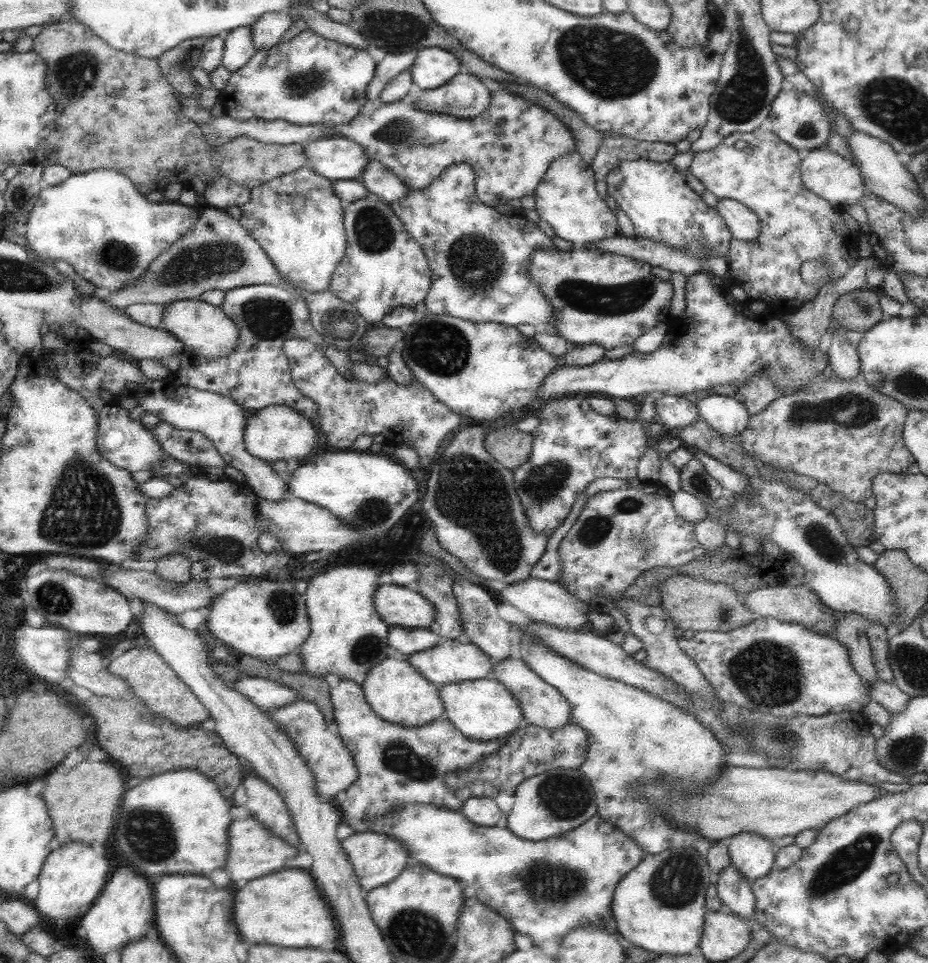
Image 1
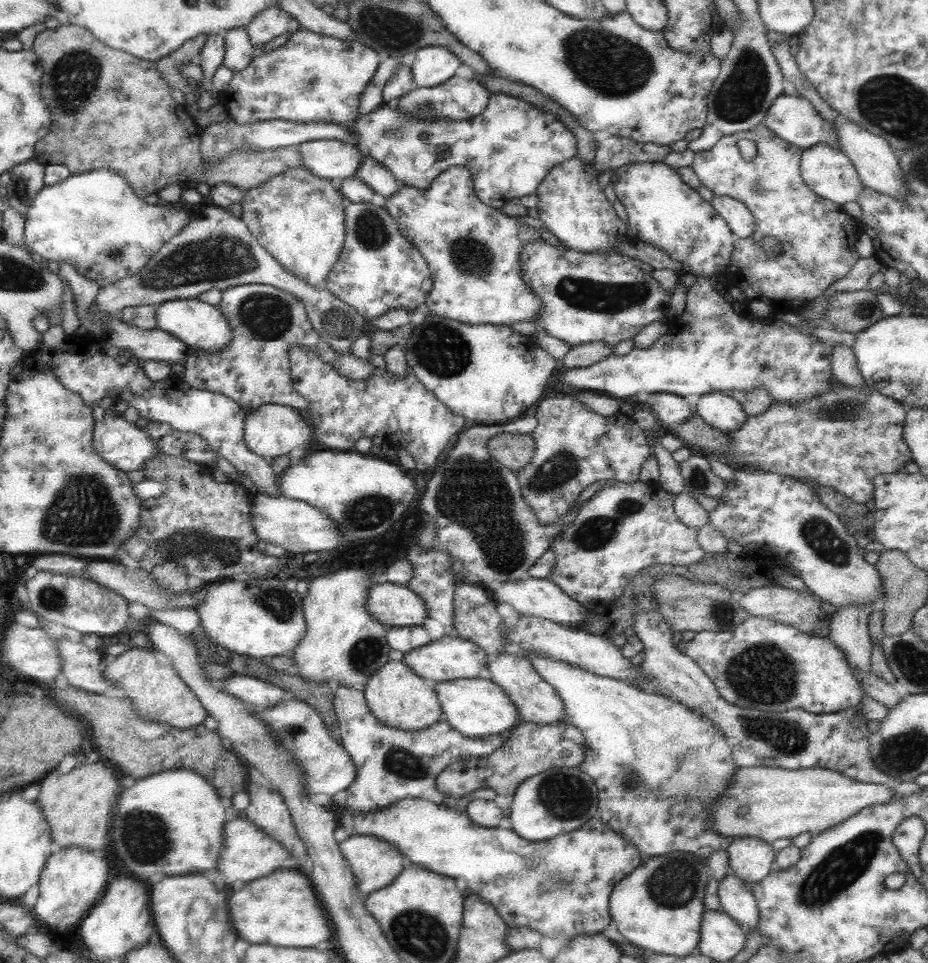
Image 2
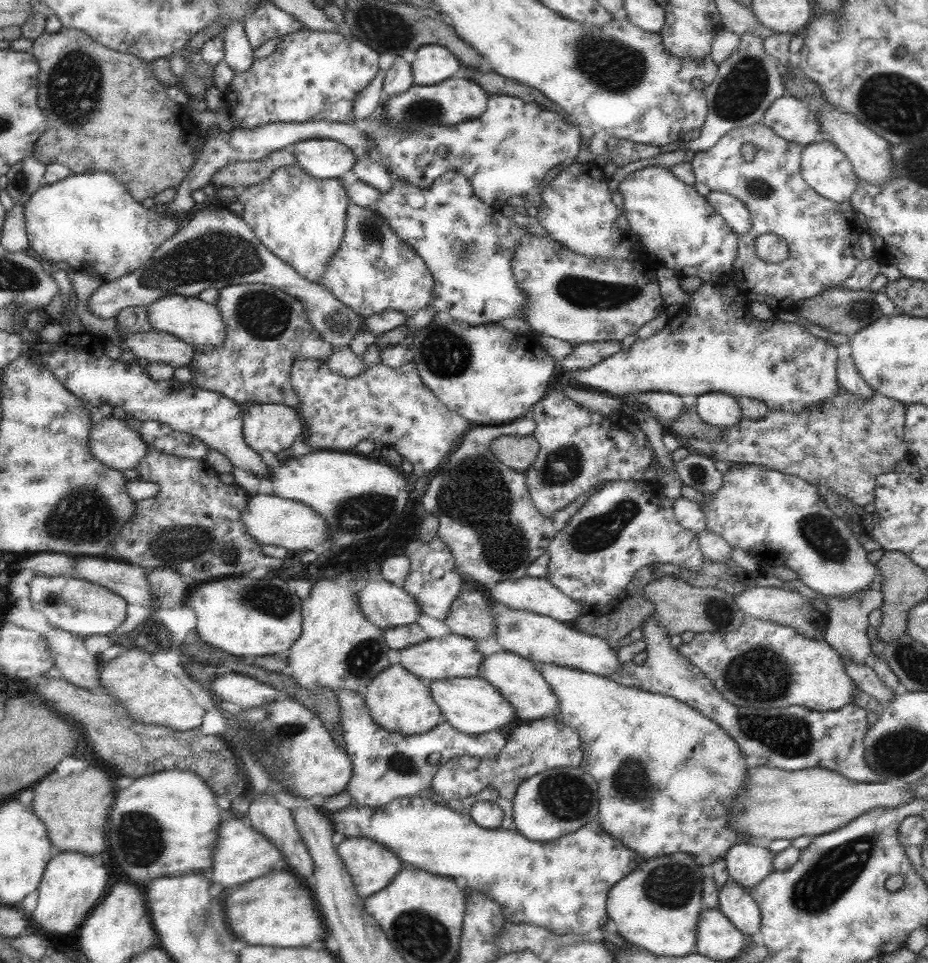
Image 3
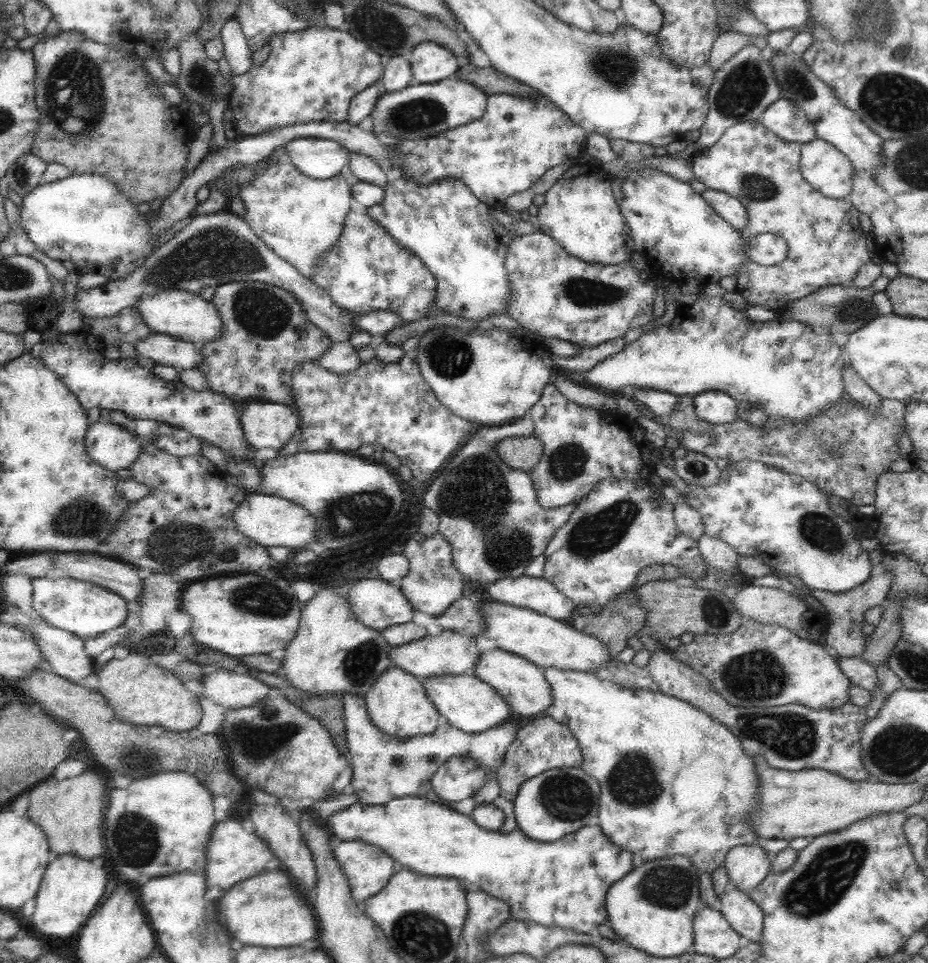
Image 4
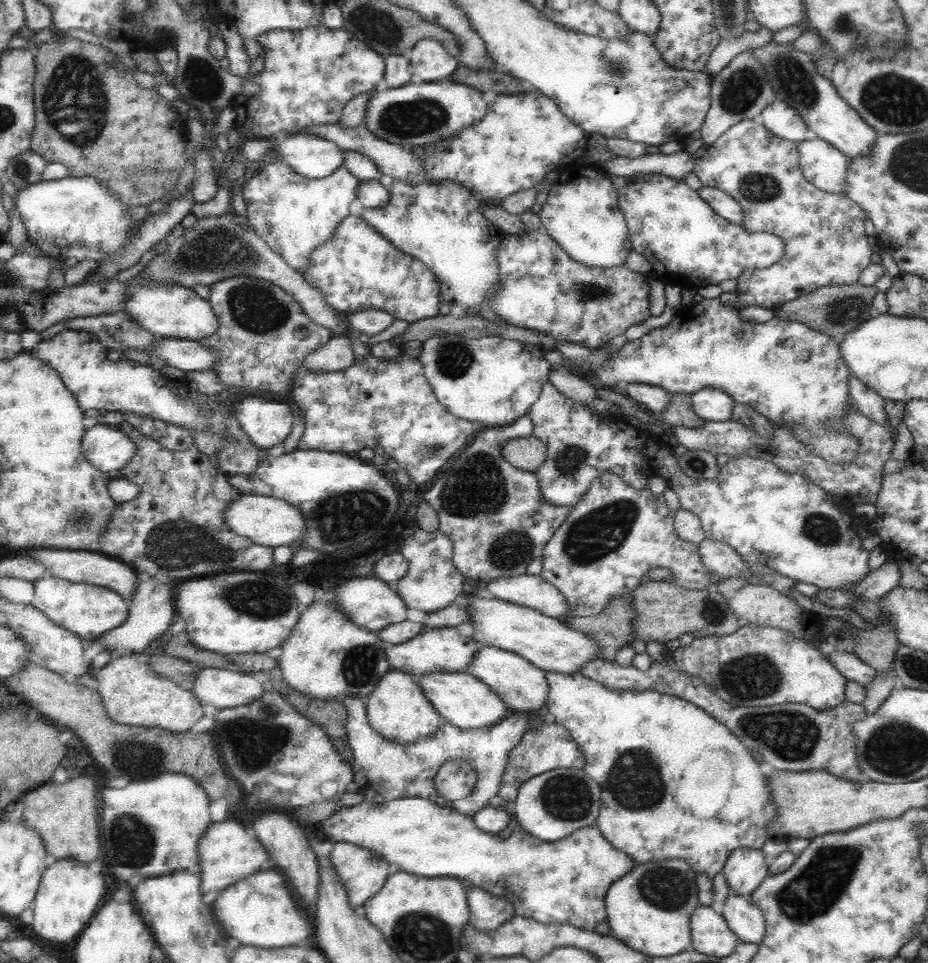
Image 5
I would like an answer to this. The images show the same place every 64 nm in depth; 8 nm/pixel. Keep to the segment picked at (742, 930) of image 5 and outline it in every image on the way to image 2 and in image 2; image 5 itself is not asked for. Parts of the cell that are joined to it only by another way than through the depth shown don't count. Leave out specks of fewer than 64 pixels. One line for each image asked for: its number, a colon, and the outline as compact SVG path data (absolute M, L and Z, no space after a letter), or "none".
2: M733 872L725 874L717 886L719 896L719 910L731 916L745 932L757 928L759 922L759 910L757 910L757 898L751 892L751 886L735 878Z
3: M727 878L725 886L719 888L719 906L717 910L725 914L737 930L745 936L753 936L759 932L761 926L761 912L759 904L749 896L745 886L737 886L733 880Z
4: M727 882L721 896L717 896L717 910L729 926L743 938L743 942L757 942L763 930L763 912L753 898L745 892L737 890L731 882Z

